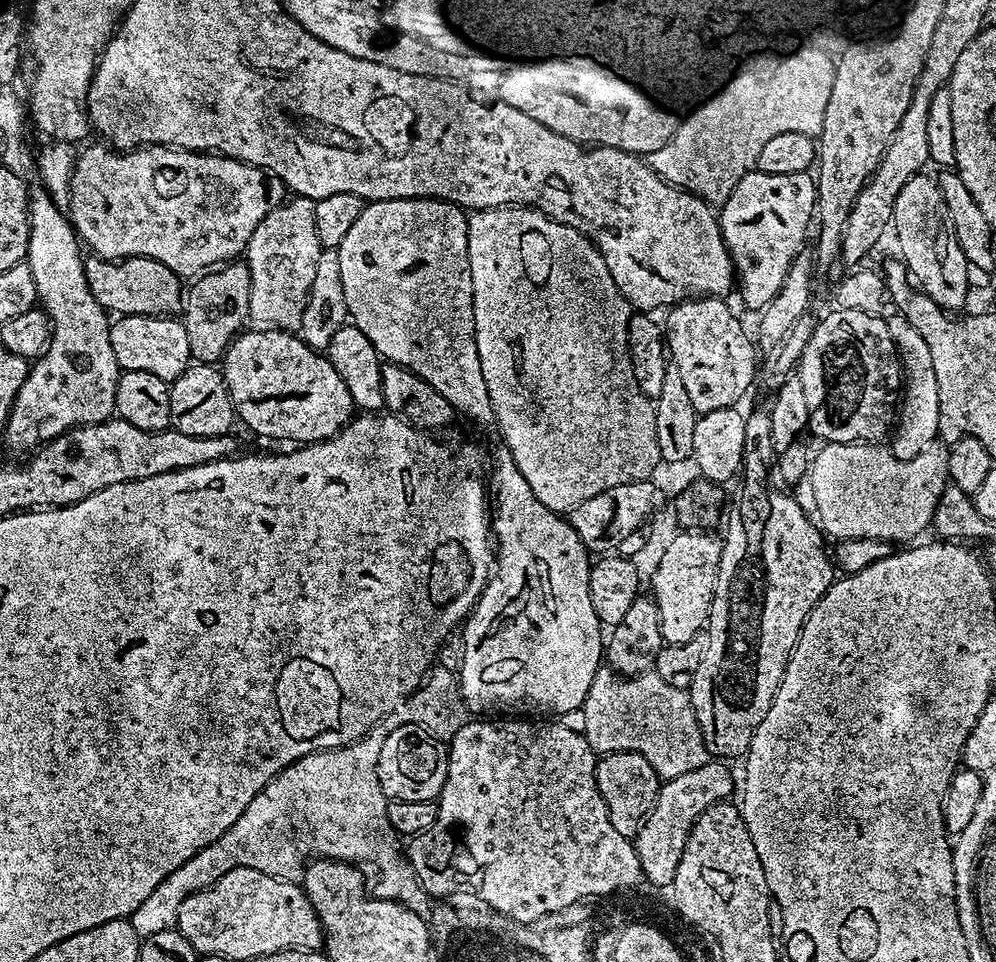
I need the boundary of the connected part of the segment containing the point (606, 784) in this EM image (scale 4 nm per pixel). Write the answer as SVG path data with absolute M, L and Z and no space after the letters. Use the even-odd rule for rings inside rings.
M606 752L596 761L596 790L606 802L606 810L610 814L610 823L614 830L618 830L618 834L623 836L636 837L642 822L656 805L661 783L654 766L640 753Z

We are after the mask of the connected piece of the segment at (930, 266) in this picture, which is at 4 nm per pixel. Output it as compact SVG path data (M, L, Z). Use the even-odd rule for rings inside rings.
M921 174L910 178L910 182L902 186L894 202L891 227L896 228L902 263L918 285L919 291L925 292L939 308L956 310L952 308L962 307L970 294L967 280L969 263L966 254L962 254L962 246L958 246L945 210L940 185L933 177L931 180L928 174Z

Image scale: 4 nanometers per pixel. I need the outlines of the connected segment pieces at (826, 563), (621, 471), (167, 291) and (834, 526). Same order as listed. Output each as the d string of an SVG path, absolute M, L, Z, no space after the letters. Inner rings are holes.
M767 439L747 445L742 465L744 489L728 520L728 533L722 536L716 597L706 625L706 654L698 670L692 673L686 688L704 735L705 746L716 758L747 757L750 742L778 694L788 668L788 659L796 649L808 615L838 579L837 565L830 555L830 548L824 545L826 536L817 521L813 517L812 521L804 513L803 506L794 497L768 489L772 459L772 445Z
M527 206L485 208L473 211L468 216L468 257L470 258L470 278L472 279L472 293L474 294L474 330L476 331L478 358L482 362L482 378L486 378L486 390L490 394L490 402L496 415L495 427L500 428L501 434L504 435L503 447L511 452L512 463L518 466L518 470L522 470L522 478L526 478L526 482L530 482L530 490L534 490L534 498L538 498L538 502L542 502L542 506L547 508L567 510L576 504L586 502L586 498L594 498L594 494L602 494L602 490L610 490L610 486L622 486L626 482L649 479L654 466L658 466L661 460L658 434L656 433L656 405L649 397L642 394L642 390L634 378L634 370L628 353L628 318L630 315L628 299L618 290L614 278L610 278L610 270L606 270L606 262L595 244L577 228L571 228L568 224L559 224L556 220L551 220L550 217L542 215L535 208Z
M89 255L84 262L90 294L109 313L122 316L167 316L182 308L182 280L170 266L145 256L128 256L124 260L106 260ZM181 284L181 288L180 288Z
M872 442L858 444L825 443L820 453L815 453L810 464L812 496L816 499L816 508L820 511L819 523L829 537L840 540L874 538L875 540L908 540L916 536L924 527L933 523L935 508L942 498L943 490L950 484L948 479L948 448L937 442L930 445L918 458L898 460L891 451L884 452Z

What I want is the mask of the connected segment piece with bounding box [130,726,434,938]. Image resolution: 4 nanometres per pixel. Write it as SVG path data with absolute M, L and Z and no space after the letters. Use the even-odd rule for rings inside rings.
M371 728L361 740L341 748L311 752L283 768L242 810L242 818L222 838L198 850L170 878L158 882L158 890L130 918L137 934L143 938L173 927L184 899L218 882L230 870L249 868L267 876L292 878L309 858L344 860L357 866L377 864L380 876L390 885L391 899L406 906L406 910L427 917L433 901L402 851L402 844L400 848L401 837L390 826L389 799L381 793L378 782L378 754L386 735L382 729Z

